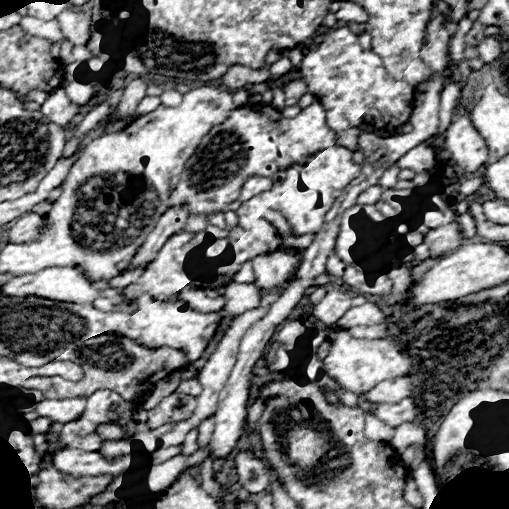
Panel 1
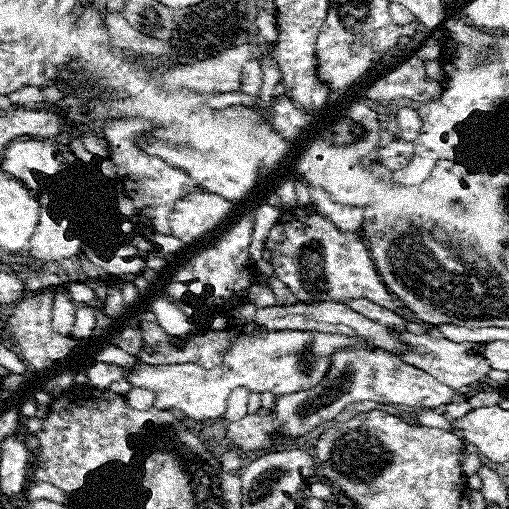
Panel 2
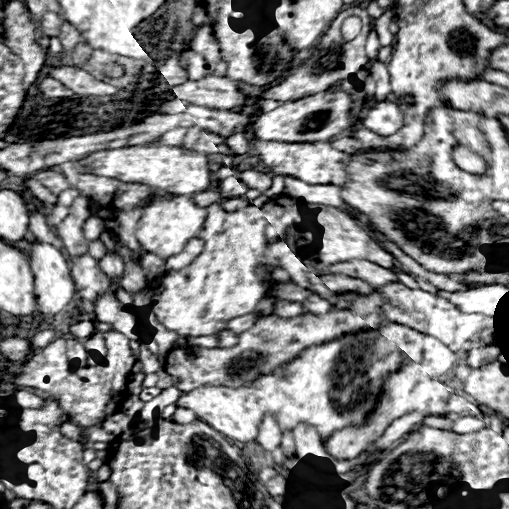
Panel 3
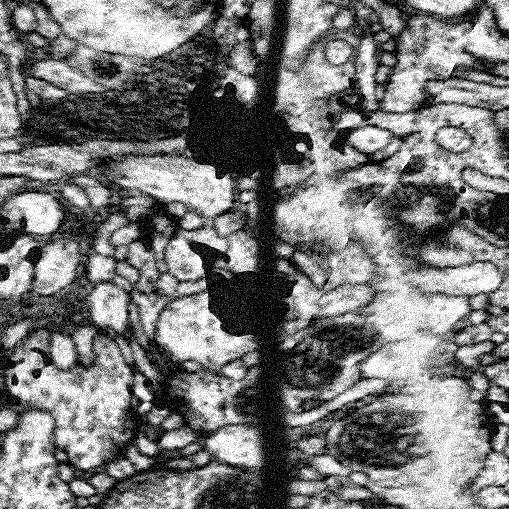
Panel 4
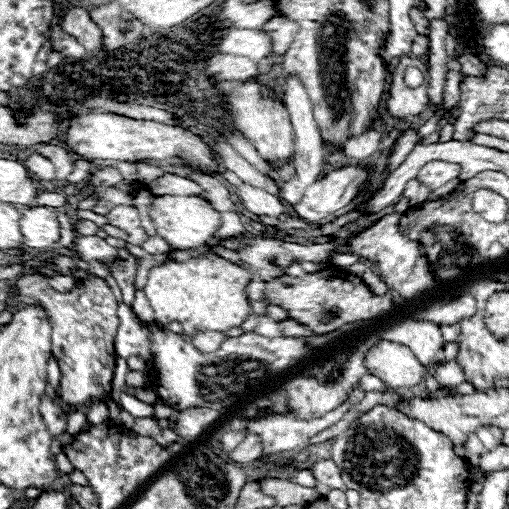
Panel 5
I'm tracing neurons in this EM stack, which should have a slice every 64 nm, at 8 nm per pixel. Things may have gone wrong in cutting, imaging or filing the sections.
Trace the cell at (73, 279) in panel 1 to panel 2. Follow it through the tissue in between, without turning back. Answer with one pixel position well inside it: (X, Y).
(503, 356)

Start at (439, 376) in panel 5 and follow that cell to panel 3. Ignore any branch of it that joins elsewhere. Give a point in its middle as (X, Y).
(481, 356)

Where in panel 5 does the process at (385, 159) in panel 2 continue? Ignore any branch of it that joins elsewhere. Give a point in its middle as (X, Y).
(437, 174)

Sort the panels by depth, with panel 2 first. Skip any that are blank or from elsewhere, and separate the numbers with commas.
2, 3, 4, 5, 1

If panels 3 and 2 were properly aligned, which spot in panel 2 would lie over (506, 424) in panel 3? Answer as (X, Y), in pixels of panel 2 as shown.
(484, 458)

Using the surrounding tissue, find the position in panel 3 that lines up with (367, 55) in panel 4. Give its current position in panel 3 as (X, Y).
(373, 26)

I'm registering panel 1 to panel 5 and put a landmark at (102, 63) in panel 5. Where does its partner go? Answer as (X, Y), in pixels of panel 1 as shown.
(507, 333)

